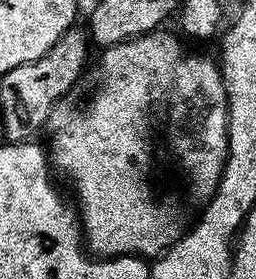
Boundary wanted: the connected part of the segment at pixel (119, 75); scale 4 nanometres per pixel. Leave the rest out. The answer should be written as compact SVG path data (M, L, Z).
M151 31L106 47L100 53L101 85L94 90L93 97L82 108L72 108L68 102L61 102L49 115L49 163L69 179L77 195L84 243L98 258L156 258L181 239L183 227L176 210L167 201L160 200L153 189L153 155L157 152L157 140L173 151L177 168L189 183L190 194L200 202L212 198L225 172L229 157L229 95L218 61L188 52L181 45L180 35L172 36L163 31Z

